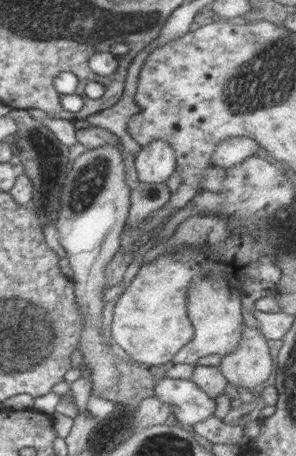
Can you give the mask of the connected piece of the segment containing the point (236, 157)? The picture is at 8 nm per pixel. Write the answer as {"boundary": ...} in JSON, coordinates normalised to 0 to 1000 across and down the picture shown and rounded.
{"boundary":[[[794,298],[767,303],[723,322],[716,355],[723,364],[784,368],[818,353],[865,340],[875,318],[855,303]]]}

